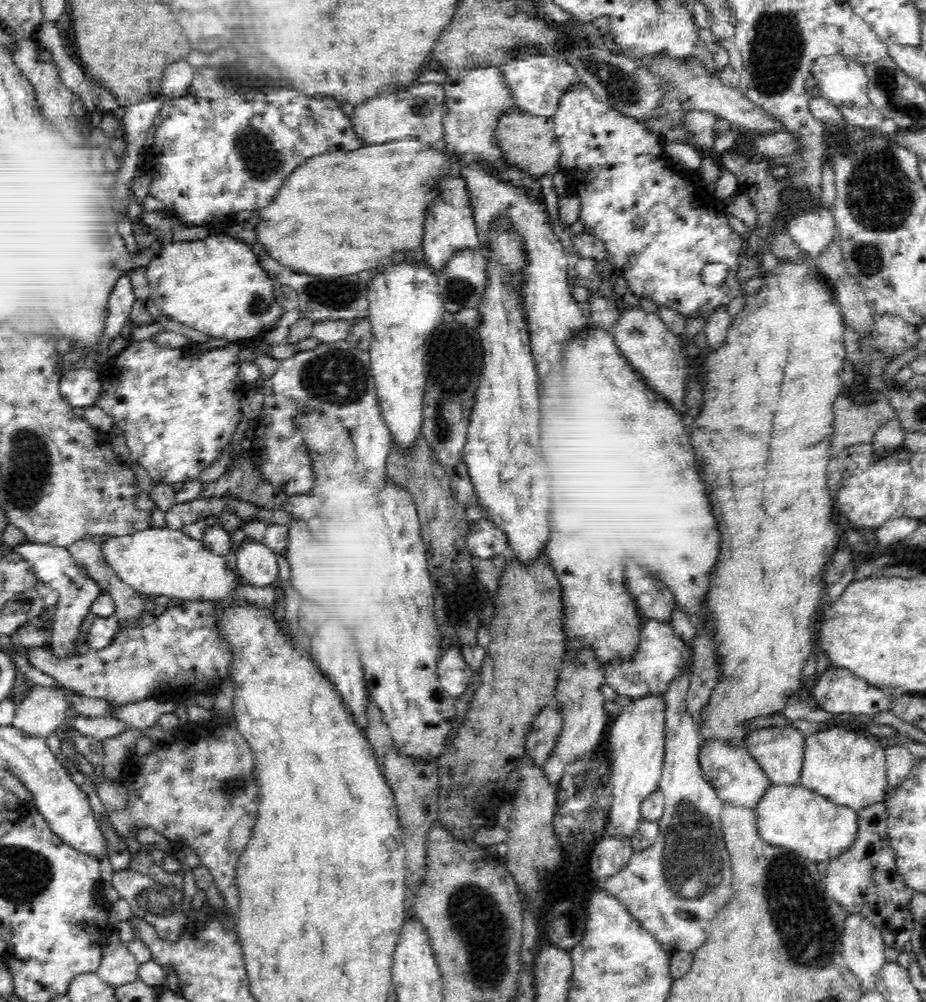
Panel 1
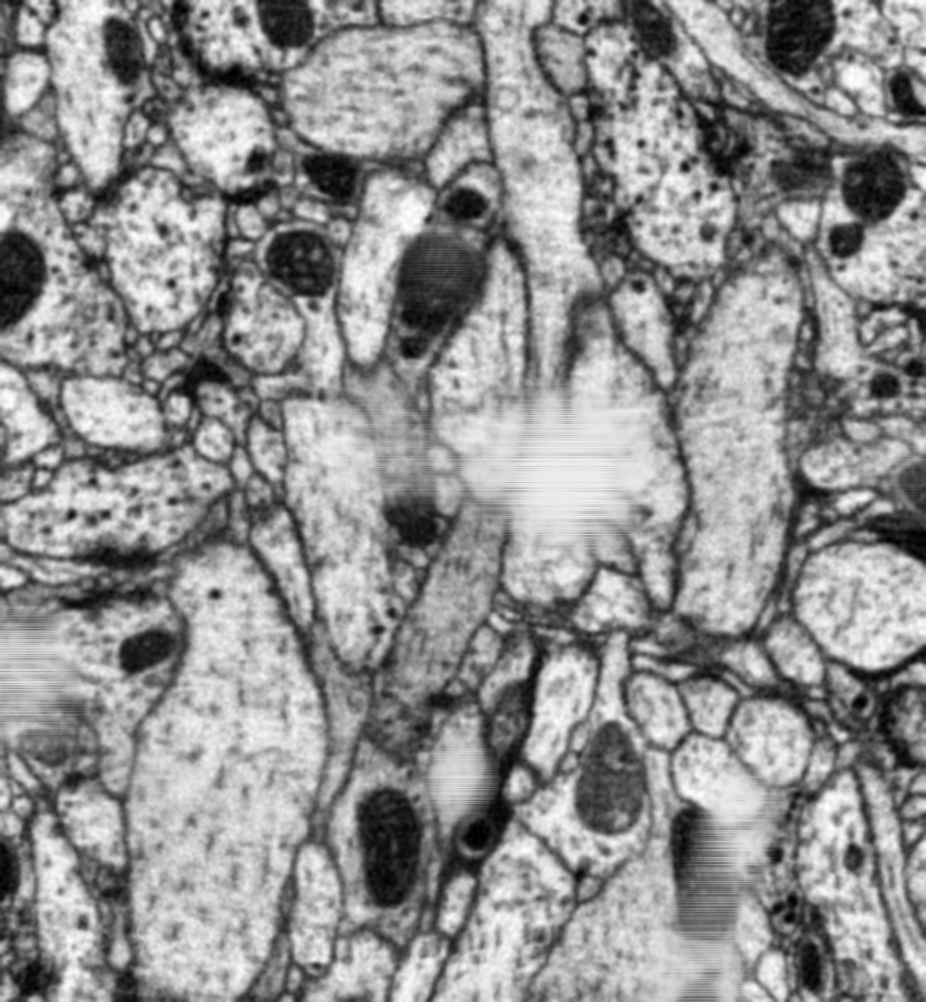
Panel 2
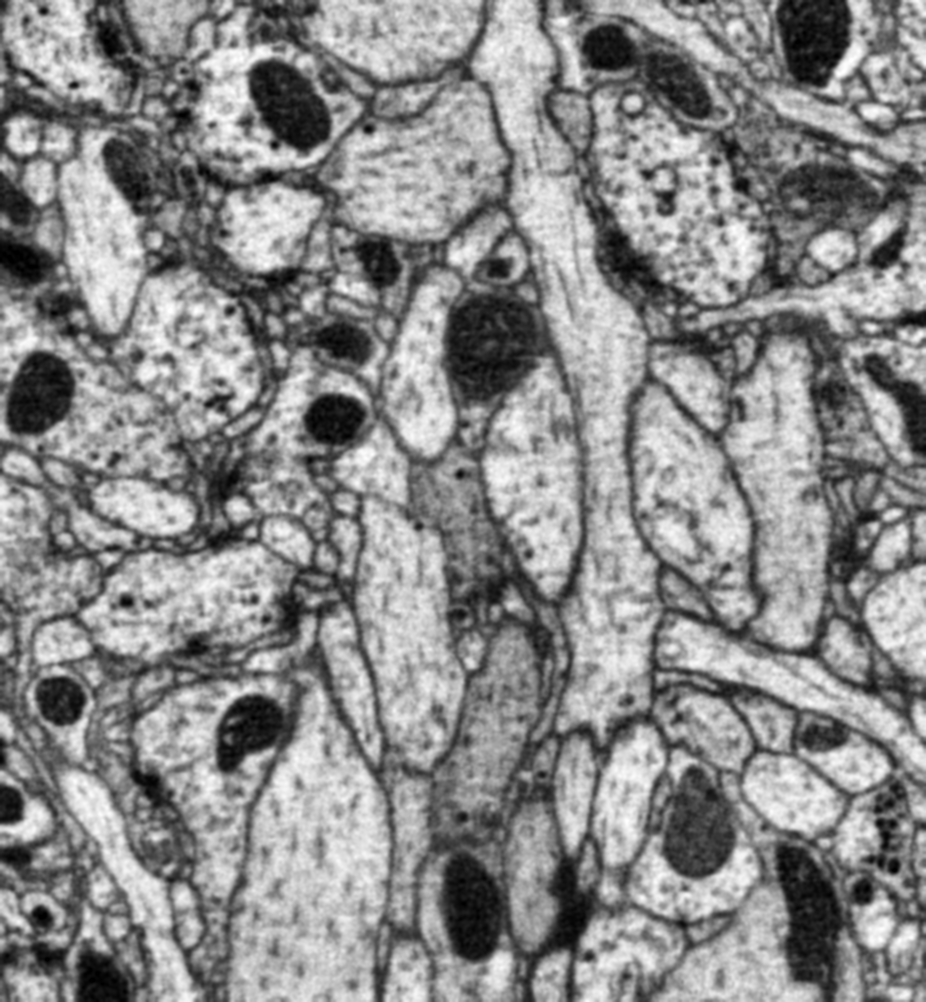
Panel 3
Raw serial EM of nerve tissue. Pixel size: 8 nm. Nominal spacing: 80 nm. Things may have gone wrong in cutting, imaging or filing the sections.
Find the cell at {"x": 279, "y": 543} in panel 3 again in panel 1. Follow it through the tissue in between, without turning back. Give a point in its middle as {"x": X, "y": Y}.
{"x": 258, "y": 563}

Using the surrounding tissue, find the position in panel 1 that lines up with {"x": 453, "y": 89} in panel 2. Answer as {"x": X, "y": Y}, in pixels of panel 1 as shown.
{"x": 433, "y": 198}

